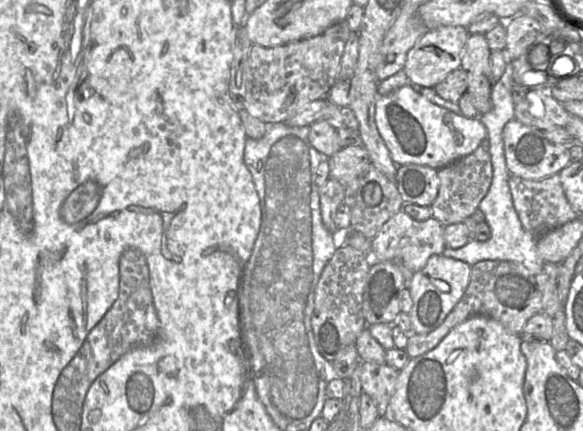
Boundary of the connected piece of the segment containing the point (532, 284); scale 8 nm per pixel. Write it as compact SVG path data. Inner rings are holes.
M483 260L471 266L468 288L447 315L442 324L426 335L409 332L406 353L409 358L415 358L434 349L443 338L458 324L474 315L484 315L500 322L508 331L520 335L528 319L548 305L558 286L557 263L545 263L541 270L530 270L520 263Z

